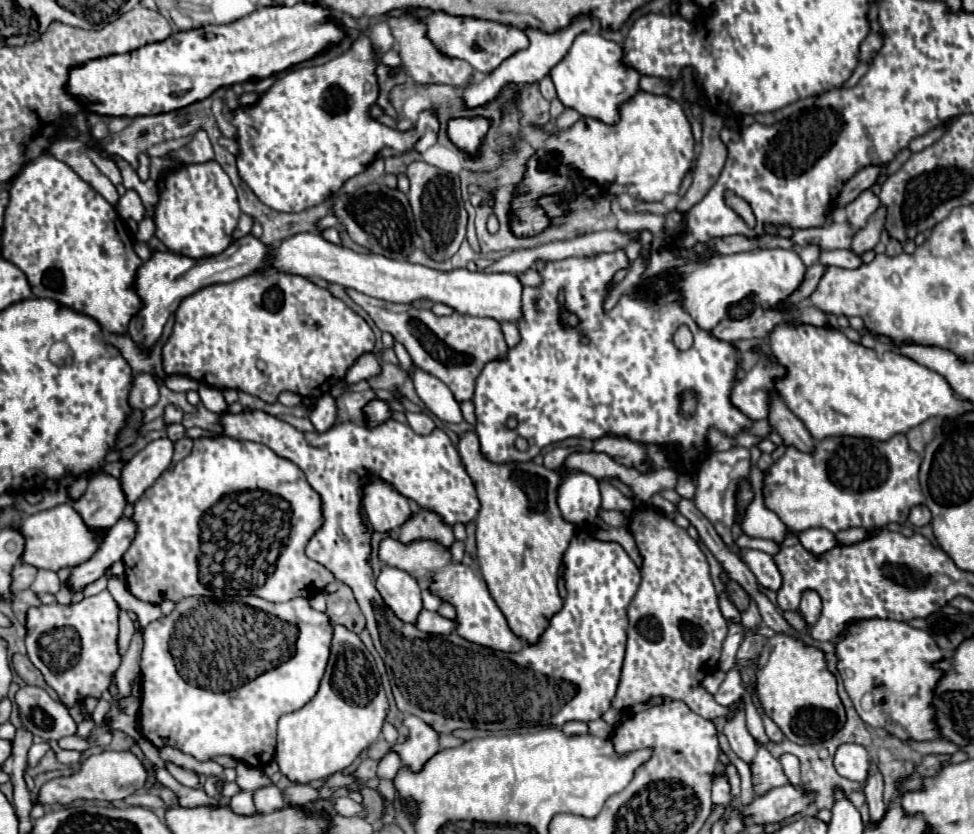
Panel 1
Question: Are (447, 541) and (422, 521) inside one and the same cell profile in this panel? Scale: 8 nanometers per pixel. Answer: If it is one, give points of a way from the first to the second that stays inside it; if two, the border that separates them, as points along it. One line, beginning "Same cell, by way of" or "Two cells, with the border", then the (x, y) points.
Same cell, by way of (435, 532)

